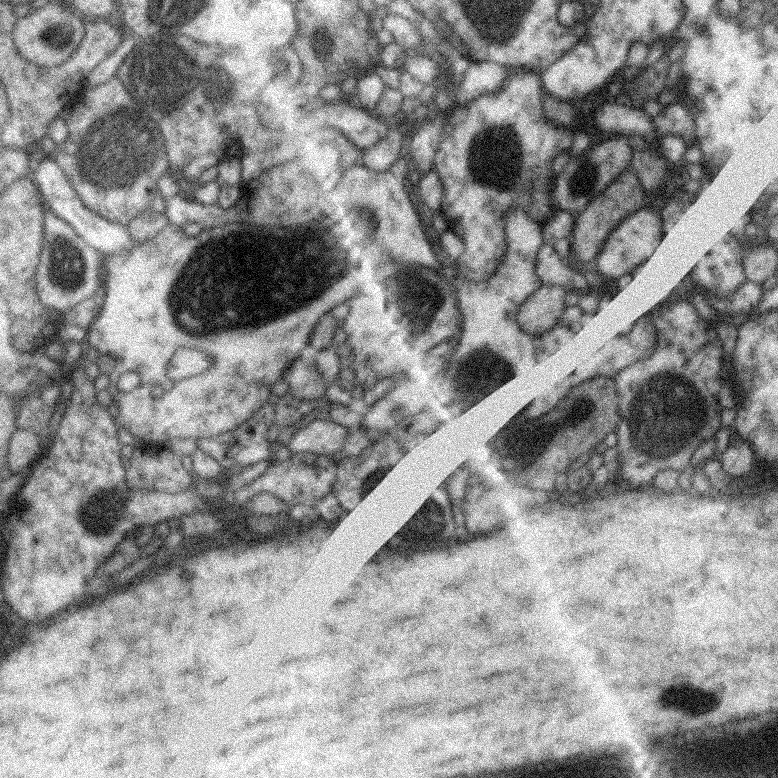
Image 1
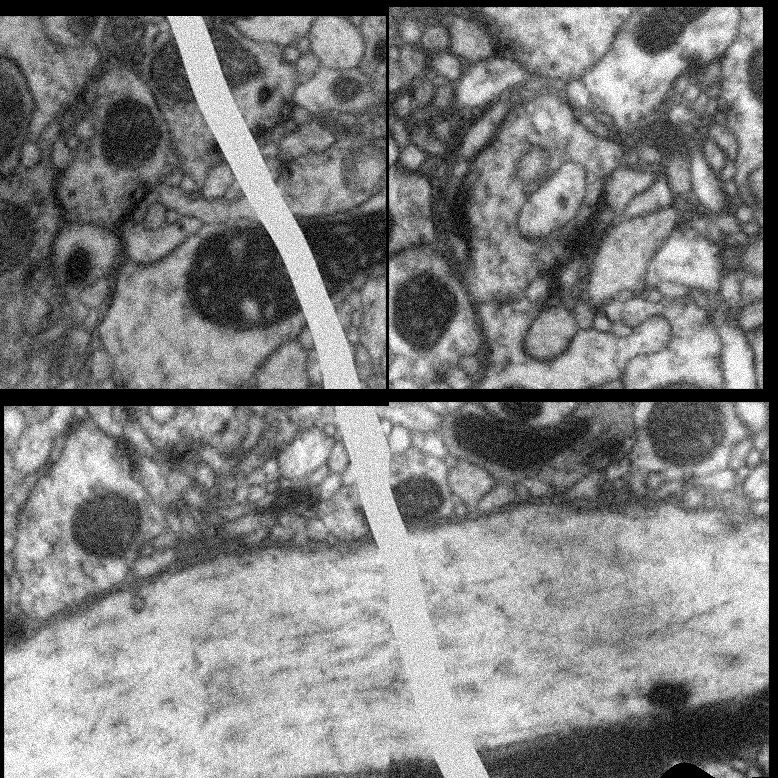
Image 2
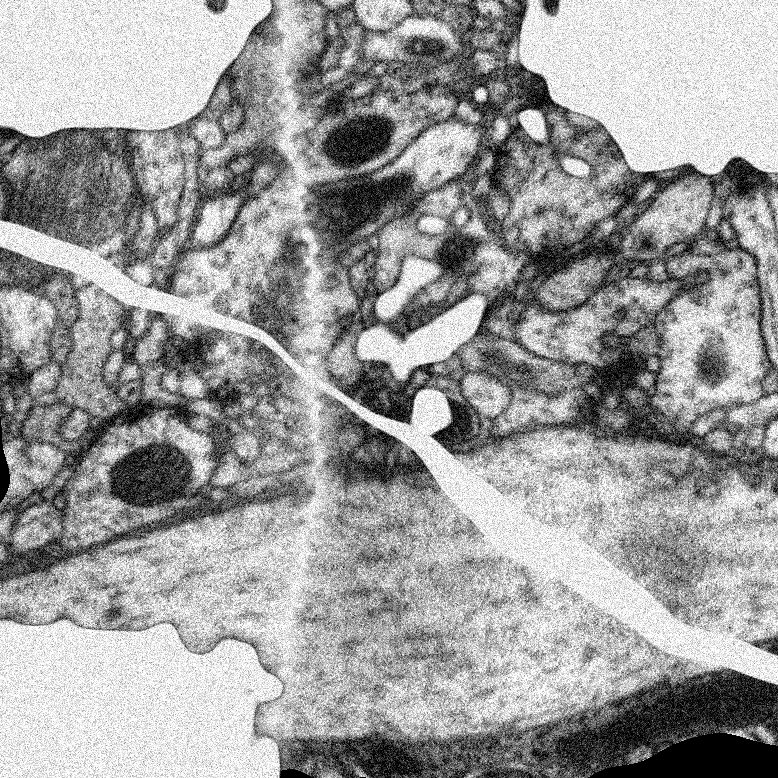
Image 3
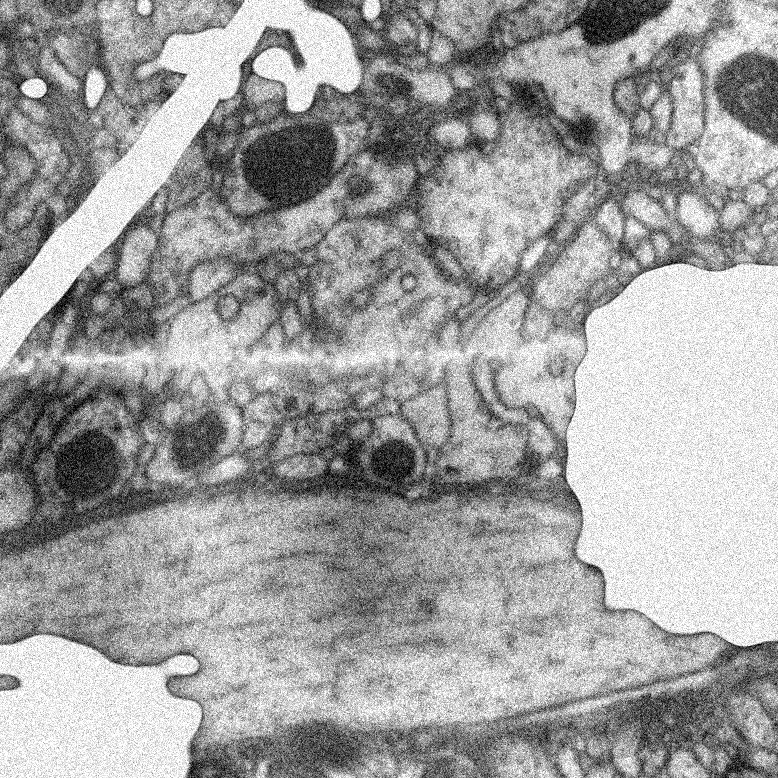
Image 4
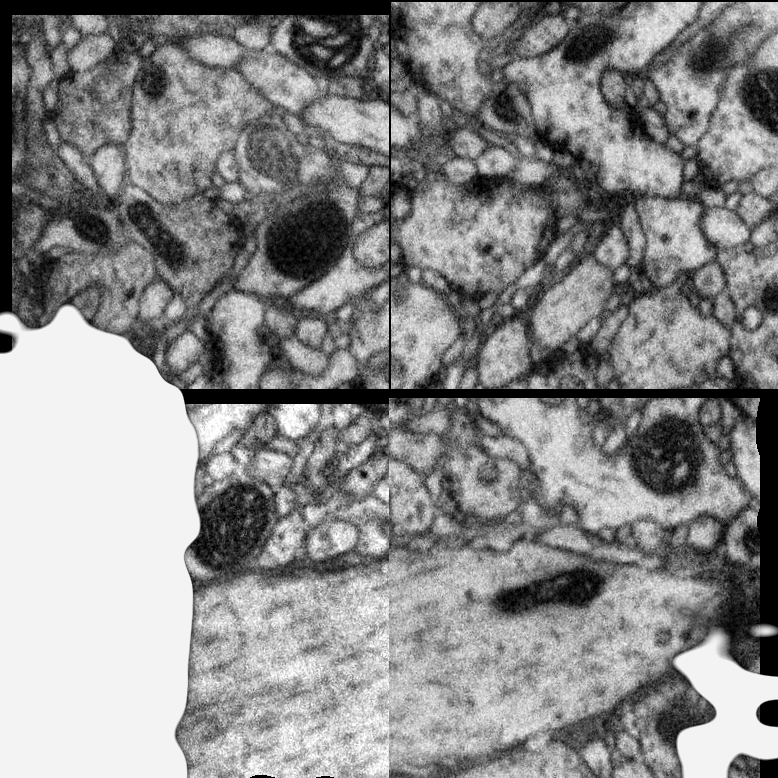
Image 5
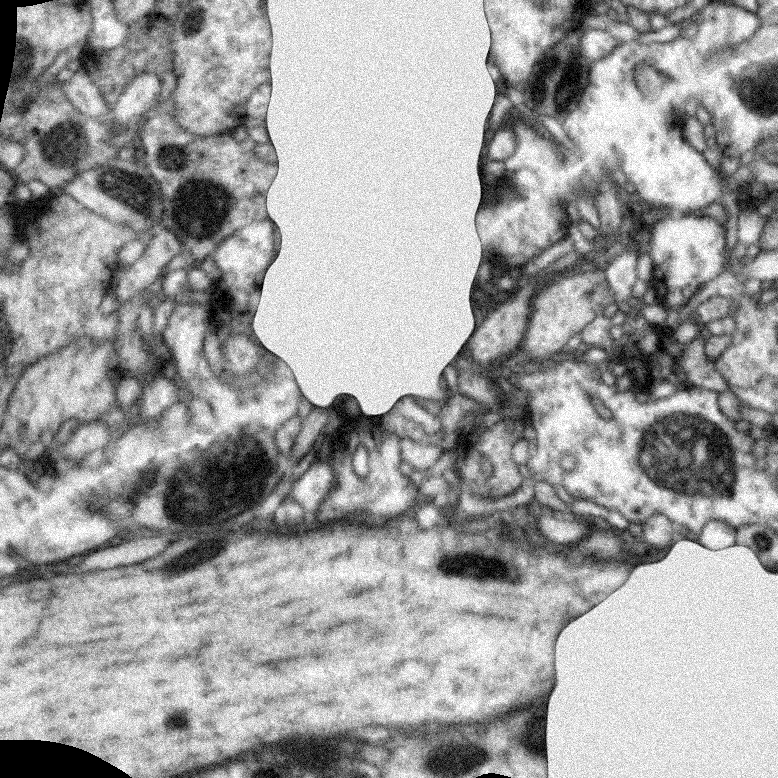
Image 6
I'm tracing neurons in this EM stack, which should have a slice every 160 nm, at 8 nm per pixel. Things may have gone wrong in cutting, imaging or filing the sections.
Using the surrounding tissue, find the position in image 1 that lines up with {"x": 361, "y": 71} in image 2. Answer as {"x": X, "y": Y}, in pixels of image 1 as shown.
{"x": 307, "y": 58}

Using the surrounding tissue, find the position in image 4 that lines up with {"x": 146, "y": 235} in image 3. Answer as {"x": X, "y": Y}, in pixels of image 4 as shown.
{"x": 35, "y": 203}

